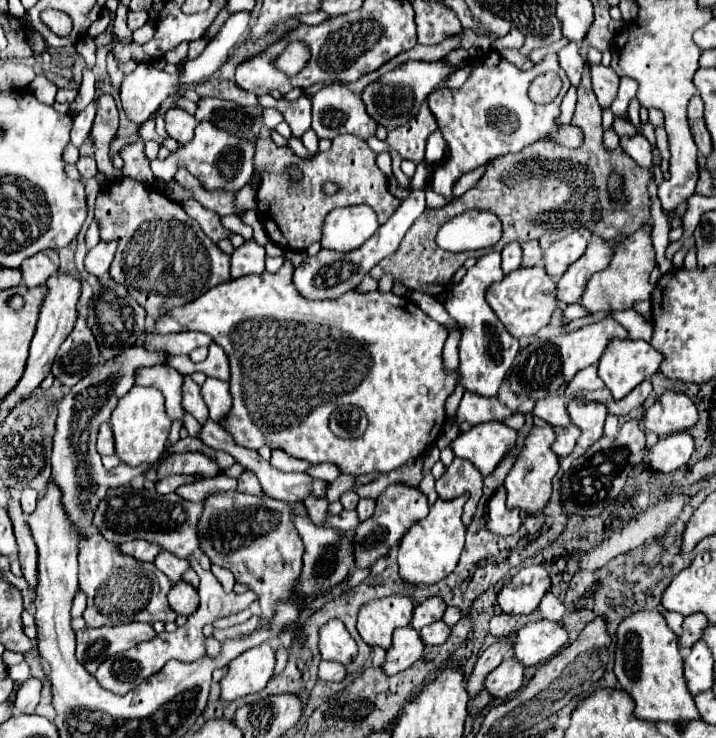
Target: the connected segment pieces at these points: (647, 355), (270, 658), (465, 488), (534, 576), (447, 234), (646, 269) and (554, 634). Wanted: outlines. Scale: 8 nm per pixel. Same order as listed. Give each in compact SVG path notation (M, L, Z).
M611 340L599 360L599 378L615 400L627 396L645 378L657 374L663 356L645 340Z
M263 642L229 662L229 672L221 680L221 698L237 700L267 686L275 668L275 650Z
M455 458L447 470L443 472L443 476L435 482L437 486L437 494L441 500L453 500L465 492L469 492L469 500L465 504L465 510L463 510L463 522L465 526L469 526L473 514L475 514L475 508L477 508L477 502L481 498L481 488L483 488L483 476L481 472L469 462L469 460L463 460L463 458Z
M527 566L503 584L497 602L507 614L531 614L549 588L551 580L547 570L543 566Z
M473 210L447 220L437 234L437 246L449 252L465 252L495 246L499 238L499 218L487 210Z
M643 224L635 234L627 236L615 246L611 262L605 270L595 272L587 284L587 290L581 298L581 306L589 314L609 312L609 310L629 310L639 300L649 300L653 286L649 284L649 274L655 268L655 250L651 244L651 226Z
M537 620L517 630L515 658L523 666L535 666L549 660L567 642L567 632L559 622Z

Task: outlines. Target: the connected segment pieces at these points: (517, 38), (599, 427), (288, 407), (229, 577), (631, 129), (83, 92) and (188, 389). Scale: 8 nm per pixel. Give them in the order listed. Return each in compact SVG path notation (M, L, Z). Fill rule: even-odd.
M509 30L507 36L501 38L501 44L493 44L493 50L503 50L503 48L521 48L525 42L525 36L517 30Z
M571 400L569 416L581 430L581 436L577 440L581 448L589 448L593 442L597 442L603 436L603 422L607 418L607 408L603 404L599 402L583 404L579 400Z
M289 260L283 262L283 266L275 272L263 272L263 274L249 274L249 276L241 276L235 280L227 280L223 284L217 284L215 288L211 288L207 294L199 296L199 300L189 302L181 308L175 308L173 312L167 312L165 316L161 316L155 324L155 332L159 334L169 334L169 332L187 332L187 330L195 330L195 332L203 332L207 336L211 336L211 340L215 344L219 344L225 354L229 356L229 364L231 364L231 396L233 396L233 406L229 410L229 414L221 420L223 430L227 430L233 440L239 446L247 446L251 450L257 450L261 446L271 446L271 448L281 448L283 452L287 452L293 458L301 458L301 460L309 460L309 464L317 466L317 464L335 464L341 474L369 474L369 472L391 472L399 466L403 466L409 460L415 460L419 456L423 456L423 452L431 446L431 442L437 440L437 436L443 430L445 424L445 400L449 398L449 394L454 391L459 378L458 370L449 372L443 368L441 364L441 350L443 344L447 340L447 328L441 326L439 322L435 322L433 318L429 318L415 302L411 302L409 298L403 296L395 296L391 292L345 292L345 296L337 298L337 300L305 300L295 284L293 284L293 264ZM337 404L353 404L359 406L363 412L367 412L369 418L369 426L365 436L357 438L357 440L341 440L337 438L331 430L329 430L329 414L333 412L333 408Z
M211 566L211 572L215 574L215 578L221 582L221 586L225 588L225 592L231 592L233 590L233 574L221 566Z
M615 116L613 128L615 128L615 132L617 132L619 136L625 136L625 134L635 134L635 132L637 132L637 130L635 130L635 126L633 126L633 122L631 122L629 118L617 118L617 116Z
M83 68L83 82L77 92L77 98L69 104L69 116L75 116L93 100L95 100L95 76L93 72L87 72L87 68Z
M189 374L183 376L183 388L181 390L183 390L183 402L181 402L183 408L187 412L191 412L203 424L207 420L207 406L201 398L201 388L191 380Z

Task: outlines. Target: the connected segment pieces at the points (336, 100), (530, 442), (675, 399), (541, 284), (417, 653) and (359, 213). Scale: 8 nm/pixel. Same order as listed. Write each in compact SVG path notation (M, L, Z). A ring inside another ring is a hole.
M333 82L325 88L321 88L317 94L309 96L311 104L313 104L313 124L311 128L315 130L315 134L319 138L329 138L333 140L339 134L347 134L347 132L363 132L363 134L353 134L361 140L367 140L371 136L375 136L375 126L377 122L369 118L369 114L365 112L365 106L361 102L359 96L355 96L345 84L341 82ZM349 100L349 102L347 102Z
M533 426L531 432L525 436L523 450L519 452L513 468L509 470L505 478L505 490L507 490L507 504L509 508L519 506L523 512L539 512L545 508L551 496L551 480L559 470L559 458L553 454L551 444L555 442L553 426Z
M663 392L655 398L643 416L645 430L659 436L669 436L683 432L697 422L697 408L687 394L681 392Z
M541 266L519 268L505 274L501 282L489 286L487 302L493 308L493 312L499 316L499 320L505 324L509 334L515 338L537 334L539 328L549 324L555 306L559 306L561 310L565 308L565 304L557 300L557 284L547 276L547 272Z
M411 626L397 628L397 632L393 632L393 644L387 650L381 670L387 676L393 676L397 672L411 668L421 656L423 656L423 642L419 638L419 632L413 630Z
M349 206L333 210L323 228L321 244L337 252L351 252L373 236L379 228L377 216L369 206Z

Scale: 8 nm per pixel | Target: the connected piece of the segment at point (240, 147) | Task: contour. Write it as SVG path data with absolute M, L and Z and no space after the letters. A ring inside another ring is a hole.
M199 122L195 128L195 138L181 146L177 152L169 154L165 160L151 160L151 170L155 172L157 180L173 180L175 172L179 166L187 168L195 178L203 182L205 188L209 190L231 190L237 192L241 190L247 180L253 174L253 152L255 152L255 142L253 140L237 140L237 136L229 136L229 132L221 132L221 128L209 124L209 122Z

